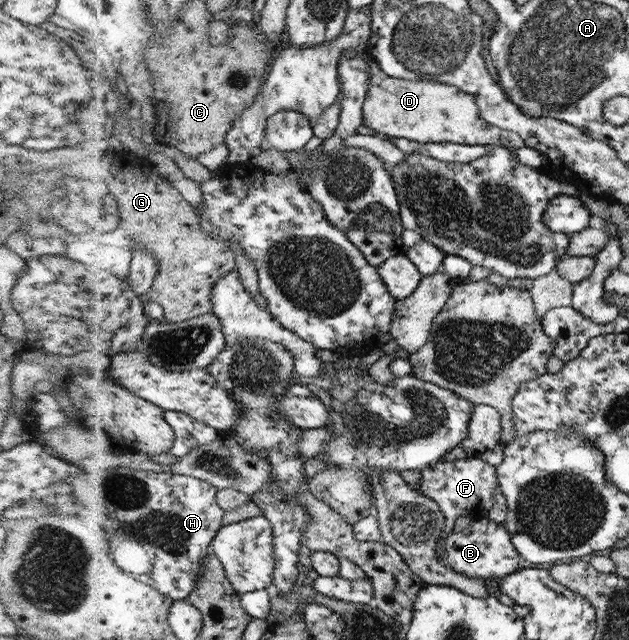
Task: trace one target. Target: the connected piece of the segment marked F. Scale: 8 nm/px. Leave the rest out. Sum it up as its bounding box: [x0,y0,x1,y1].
[419,458,498,536]

